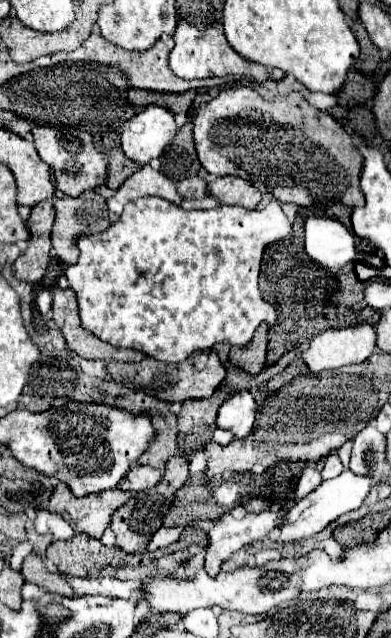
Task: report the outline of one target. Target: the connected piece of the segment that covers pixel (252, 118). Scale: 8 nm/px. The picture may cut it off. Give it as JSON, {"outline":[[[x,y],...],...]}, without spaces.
{"outline":[[[237,86],[221,90],[211,102],[201,106],[193,118],[195,148],[203,168],[211,174],[233,174],[251,182],[261,192],[273,194],[281,202],[293,202],[297,206],[341,202],[345,206],[363,206],[365,198],[359,188],[361,154],[353,146],[353,136],[327,112],[313,108],[305,96],[291,92],[287,96],[275,96],[265,100],[251,86]]]}

